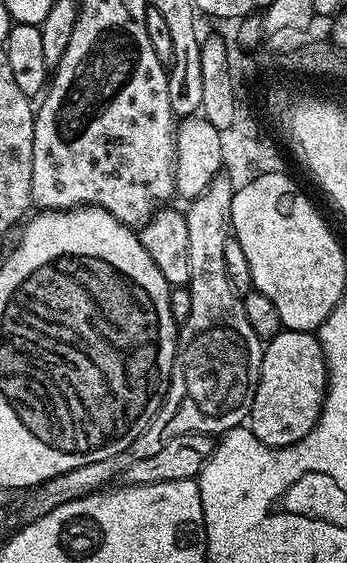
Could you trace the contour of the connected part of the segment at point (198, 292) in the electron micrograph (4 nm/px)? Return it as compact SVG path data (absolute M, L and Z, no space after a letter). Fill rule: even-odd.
M219 173L208 185L208 189L200 193L200 197L189 200L187 207L190 208L185 208L190 267L188 286L192 297L192 313L186 318L185 323L181 324L178 332L178 351L174 354L174 368L170 374L170 384L162 408L156 413L148 429L144 429L144 433L140 433L140 437L136 437L136 441L132 441L132 445L128 445L124 453L116 453L116 457L104 457L104 461L92 461L92 465L80 465L80 469L68 469L68 473L58 475L33 488L30 503L22 513L23 520L39 519L68 501L76 501L85 495L100 491L111 484L108 482L112 479L121 478L124 469L128 469L136 461L154 456L158 450L164 449L164 445L168 445L168 441L176 441L176 437L185 435L218 437L234 427L243 426L249 420L262 368L264 343L256 337L256 333L252 333L252 325L248 325L248 317L244 317L242 295L232 285L228 277L228 265L224 265L224 245L232 237L230 218L234 193L232 181L225 173Z

